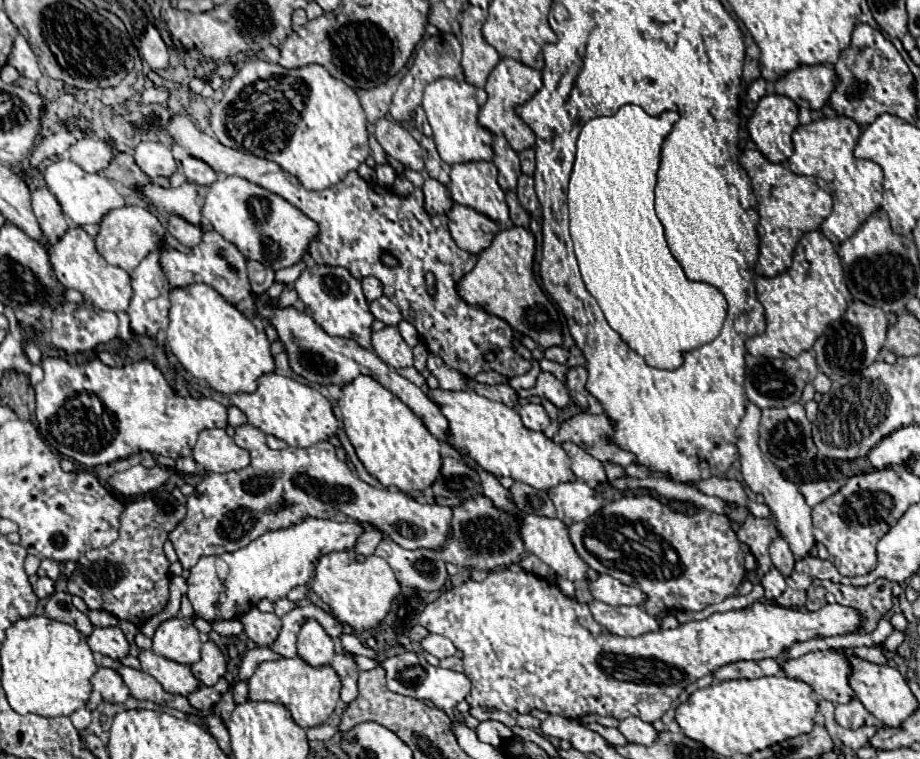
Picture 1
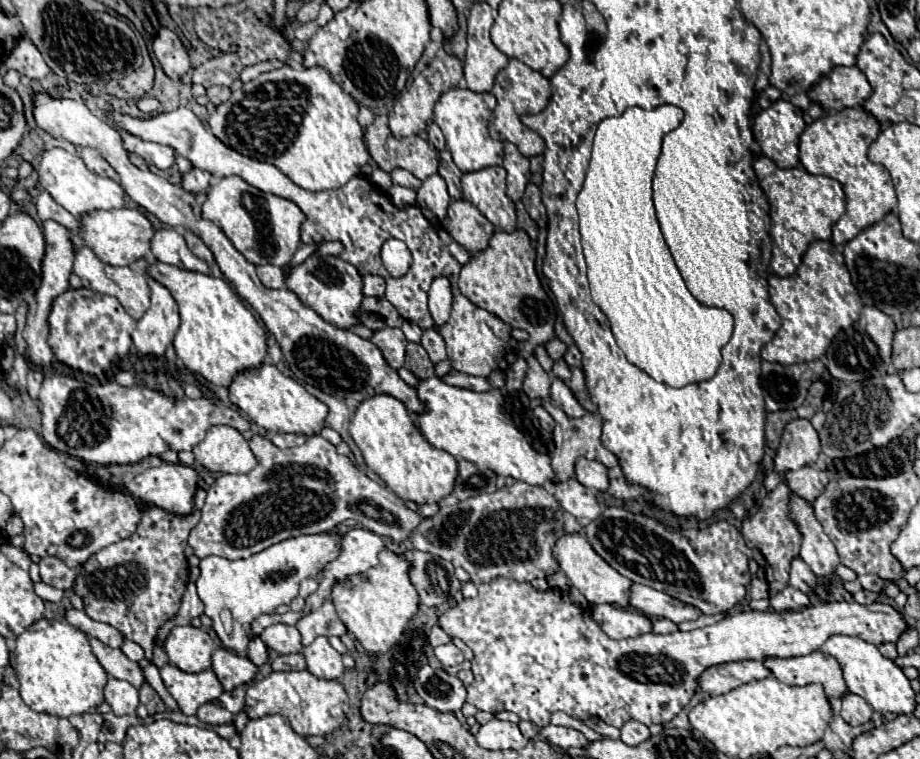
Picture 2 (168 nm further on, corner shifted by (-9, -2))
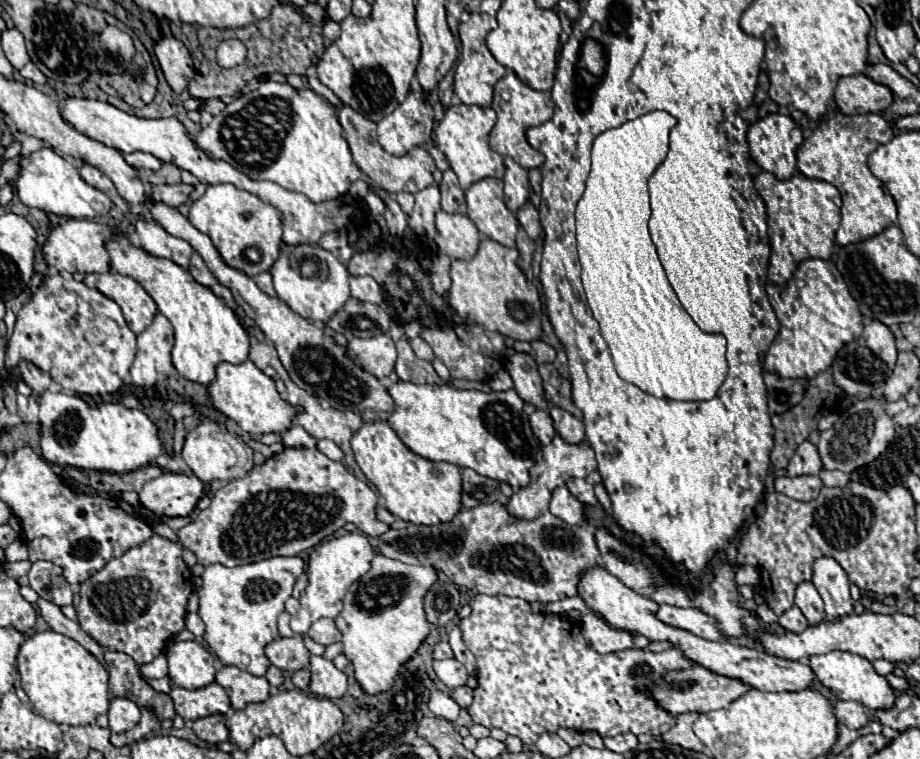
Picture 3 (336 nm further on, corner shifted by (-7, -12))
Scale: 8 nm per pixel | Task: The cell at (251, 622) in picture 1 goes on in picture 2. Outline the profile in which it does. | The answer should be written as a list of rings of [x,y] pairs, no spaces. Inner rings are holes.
[[[275,623],[271,627],[267,627],[263,633],[261,633],[261,641],[277,651],[279,655],[287,655],[287,653],[299,653],[303,647],[301,647],[301,635],[295,627],[289,627],[285,623]]]

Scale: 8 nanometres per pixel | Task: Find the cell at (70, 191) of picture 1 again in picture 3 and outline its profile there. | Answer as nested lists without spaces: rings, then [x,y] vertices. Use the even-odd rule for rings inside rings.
[[[47,147],[31,153],[29,157],[21,157],[19,175],[15,179],[15,193],[23,205],[37,207],[43,209],[45,213],[53,213],[59,217],[91,219],[103,217],[111,209],[111,199],[103,191],[87,185],[71,163],[67,163],[61,155],[57,155],[53,149]]]

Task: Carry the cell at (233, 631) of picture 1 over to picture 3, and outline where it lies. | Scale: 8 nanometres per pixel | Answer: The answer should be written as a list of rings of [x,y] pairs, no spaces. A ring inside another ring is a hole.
[[[345,533],[341,537],[323,539],[307,557],[307,569],[305,569],[307,587],[299,597],[301,601],[299,613],[291,617],[291,629],[297,635],[303,635],[317,619],[321,617],[335,619],[343,609],[343,597],[347,593],[347,587],[369,571],[373,555],[375,551],[363,533]]]

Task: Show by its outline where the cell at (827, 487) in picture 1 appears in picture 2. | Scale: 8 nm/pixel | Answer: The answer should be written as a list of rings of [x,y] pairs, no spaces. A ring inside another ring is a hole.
[[[803,467],[797,471],[789,471],[785,473],[787,485],[801,497],[805,497],[807,501],[815,501],[827,487],[829,479],[823,471],[811,469],[811,467]]]

